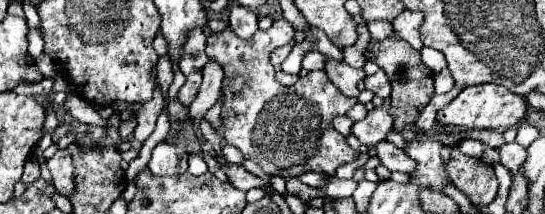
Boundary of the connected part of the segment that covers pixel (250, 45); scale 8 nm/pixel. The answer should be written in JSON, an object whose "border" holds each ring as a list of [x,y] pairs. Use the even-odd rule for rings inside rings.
{"border":[[[279,18],[268,30],[258,29],[250,40],[237,38],[229,28],[207,38],[207,56],[217,58],[224,71],[225,102],[219,130],[225,136],[225,144],[237,146],[245,158],[253,160],[269,176],[293,178],[305,172],[333,176],[341,164],[355,162],[359,156],[359,152],[347,144],[345,136],[331,126],[331,120],[357,104],[357,98],[343,96],[329,78],[325,78],[325,72],[309,72],[293,86],[281,86],[275,80],[269,54],[288,44],[294,35],[291,24]]]}

